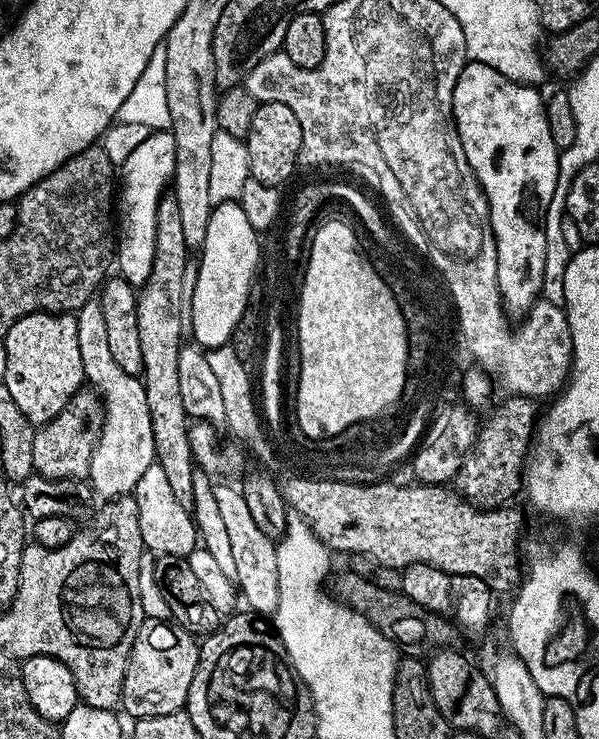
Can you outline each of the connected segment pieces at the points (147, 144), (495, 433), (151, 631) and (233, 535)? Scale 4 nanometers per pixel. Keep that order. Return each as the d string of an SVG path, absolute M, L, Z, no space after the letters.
M152 130L134 151L130 158L122 165L122 187L118 192L118 204L124 207L124 228L122 224L122 235L118 240L118 272L126 282L134 286L142 286L146 278L150 278L150 272L154 266L154 240L156 238L156 211L160 205L160 199L169 191L176 173L176 146L174 134L171 130Z
M531 396L507 397L509 400L493 414L488 425L479 429L476 442L462 462L458 477L458 491L465 500L478 508L499 508L522 488L522 469L538 423L537 401Z
M145 619L126 666L126 678L120 695L123 711L128 711L136 720L181 711L188 703L190 682L194 682L199 661L200 644L188 629L175 622Z
M220 482L214 487L214 498L218 501L218 511L222 514L222 519L226 525L226 530L230 537L230 550L234 553L234 570L236 571L236 579L234 581L239 595L253 608L251 611L275 613L280 598L280 587L278 586L278 553L276 552L276 544L266 538L266 534L262 534L262 530L258 530L258 525L254 523L254 517L250 515L250 509L246 507L246 498L242 498L239 487L233 486L231 483Z

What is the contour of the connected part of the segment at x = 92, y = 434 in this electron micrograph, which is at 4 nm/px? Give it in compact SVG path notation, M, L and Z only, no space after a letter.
M81 390L48 424L37 427L34 438L34 469L47 480L83 481L88 476L96 443L104 428L104 401L92 390Z

